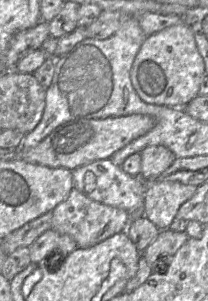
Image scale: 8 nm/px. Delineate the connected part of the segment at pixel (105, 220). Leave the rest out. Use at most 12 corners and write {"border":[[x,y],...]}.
{"border":[[76,188],[52,213],[52,229],[79,248],[130,224],[128,211]]}

